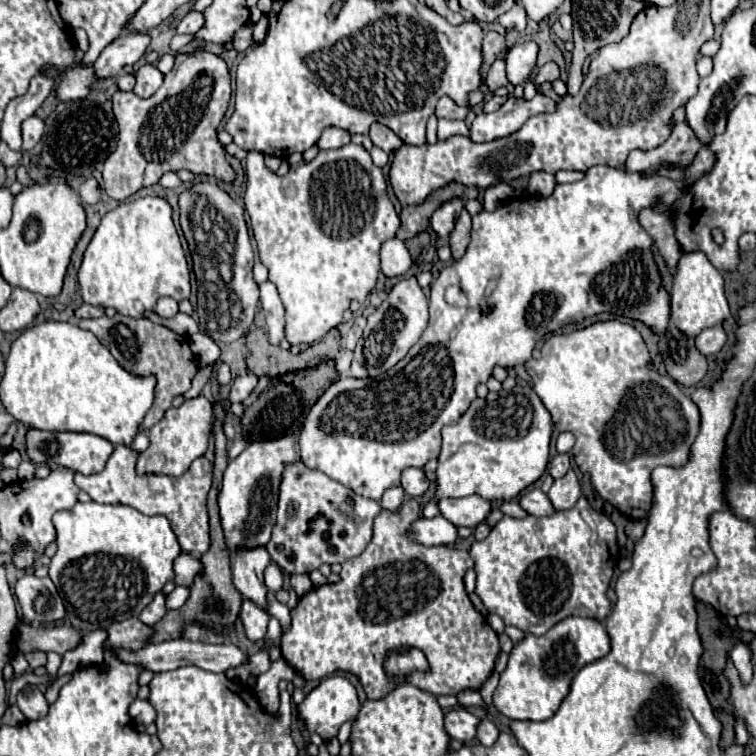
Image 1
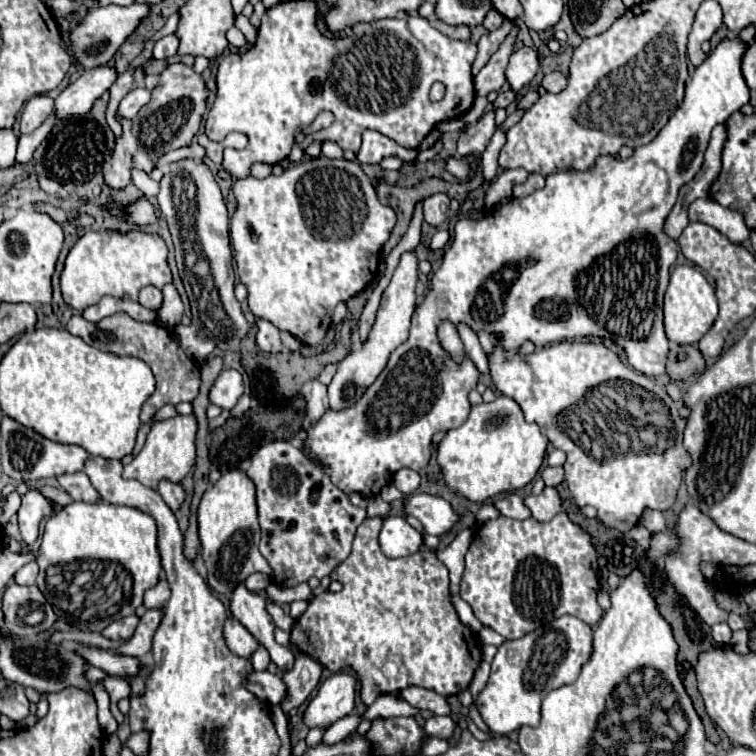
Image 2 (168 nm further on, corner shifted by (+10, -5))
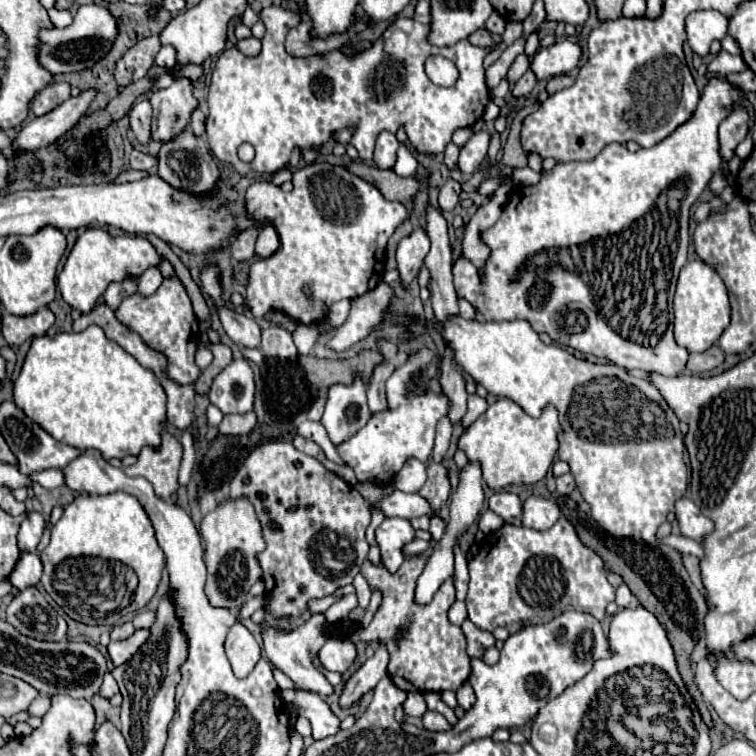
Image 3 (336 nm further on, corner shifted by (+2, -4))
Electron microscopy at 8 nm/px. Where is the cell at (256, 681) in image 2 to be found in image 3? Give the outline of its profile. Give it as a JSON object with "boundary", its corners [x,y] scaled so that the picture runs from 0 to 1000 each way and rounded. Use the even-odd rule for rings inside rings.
{"boundary":[[[374,913],[372,922],[380,933],[393,929],[398,947],[403,947],[411,955],[417,979],[440,974],[451,966],[451,952],[438,942],[435,931],[422,918],[403,913]]]}

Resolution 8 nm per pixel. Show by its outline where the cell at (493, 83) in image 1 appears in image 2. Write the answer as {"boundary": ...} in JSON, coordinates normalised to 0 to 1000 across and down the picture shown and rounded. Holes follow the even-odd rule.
{"boundary":[[[684,36],[673,44],[673,49],[665,54],[665,60],[660,62],[660,67],[647,78],[647,83],[628,99],[628,120],[631,126],[642,128],[647,120],[660,120],[668,112],[668,89],[676,73],[676,60],[679,60],[679,49],[684,44]]]}

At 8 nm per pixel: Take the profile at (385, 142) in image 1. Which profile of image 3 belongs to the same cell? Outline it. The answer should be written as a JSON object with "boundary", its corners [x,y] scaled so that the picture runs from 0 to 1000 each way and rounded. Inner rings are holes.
{"boundary":[[[504,175],[496,193],[496,217],[504,225],[515,225],[522,217],[522,204],[528,196],[528,185],[517,175]]]}

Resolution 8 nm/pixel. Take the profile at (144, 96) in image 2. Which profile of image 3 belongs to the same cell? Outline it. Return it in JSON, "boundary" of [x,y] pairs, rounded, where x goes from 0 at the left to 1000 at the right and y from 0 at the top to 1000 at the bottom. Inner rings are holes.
{"boundary":[[[197,132],[179,138],[171,153],[173,153],[173,172],[176,172],[179,183],[189,193],[194,193],[200,185],[200,138],[197,138]]]}

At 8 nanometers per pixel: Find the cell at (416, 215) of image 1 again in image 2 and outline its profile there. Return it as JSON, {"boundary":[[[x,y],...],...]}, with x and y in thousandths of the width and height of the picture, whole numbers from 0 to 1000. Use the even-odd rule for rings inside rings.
{"boundary":[[[565,237],[565,239],[557,239],[552,242],[549,247],[522,247],[522,245],[512,245],[512,242],[501,242],[499,247],[499,258],[501,258],[501,266],[507,271],[515,271],[522,282],[525,282],[525,298],[515,313],[515,319],[507,324],[507,332],[504,332],[504,340],[512,340],[517,335],[517,329],[530,319],[530,313],[536,311],[541,295],[544,295],[544,284],[546,284],[546,276],[549,276],[549,269],[573,258],[573,255],[591,255],[594,261],[604,261],[604,263],[615,263],[612,258],[607,258],[607,247],[610,245],[597,245],[597,242],[589,242],[589,239],[581,239],[581,237]]]}

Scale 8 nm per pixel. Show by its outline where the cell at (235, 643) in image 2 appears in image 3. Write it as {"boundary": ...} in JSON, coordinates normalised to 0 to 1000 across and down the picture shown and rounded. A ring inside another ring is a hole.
{"boundary":[[[316,823],[303,833],[298,860],[313,897],[324,897],[345,870],[345,857],[340,847]]]}

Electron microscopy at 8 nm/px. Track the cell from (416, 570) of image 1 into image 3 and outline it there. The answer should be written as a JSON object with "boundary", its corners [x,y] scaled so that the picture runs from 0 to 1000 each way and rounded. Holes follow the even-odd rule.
{"boundary":[[[546,735],[536,738],[530,751],[522,759],[515,759],[509,749],[493,749],[491,743],[483,743],[478,749],[478,759],[485,765],[491,778],[501,778],[507,783],[507,799],[501,802],[499,812],[493,815],[491,825],[478,833],[475,825],[467,825],[464,839],[462,831],[443,828],[438,831],[438,839],[446,844],[464,844],[467,849],[483,847],[501,847],[515,854],[517,862],[517,876],[515,876],[515,897],[520,905],[536,915],[586,915],[586,913],[604,913],[623,889],[620,868],[615,862],[618,847],[615,839],[607,828],[599,828],[591,820],[591,807],[602,796],[602,775],[599,765],[589,767],[586,775],[578,780],[573,788],[573,796],[565,802],[554,802],[546,794],[549,786],[549,770],[562,751],[562,735]],[[536,831],[536,841],[522,849],[522,839]]]}

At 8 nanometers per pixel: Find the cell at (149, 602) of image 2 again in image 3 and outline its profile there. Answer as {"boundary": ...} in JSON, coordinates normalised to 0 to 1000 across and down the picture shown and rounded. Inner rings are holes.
{"boundary":[[[184,810],[184,812],[179,812],[179,817],[176,817],[176,828],[179,828],[181,833],[197,831],[202,823],[205,823],[205,810]]]}

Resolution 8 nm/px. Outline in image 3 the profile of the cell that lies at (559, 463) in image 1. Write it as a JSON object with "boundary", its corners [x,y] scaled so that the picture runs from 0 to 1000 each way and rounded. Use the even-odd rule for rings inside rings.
{"boundary":[[[745,627],[745,630],[737,632],[737,651],[739,651],[742,656],[753,653],[758,646],[761,646],[761,635],[758,635],[755,627]]]}

